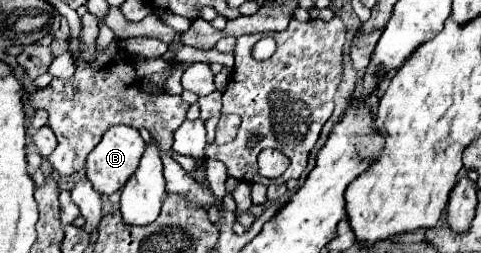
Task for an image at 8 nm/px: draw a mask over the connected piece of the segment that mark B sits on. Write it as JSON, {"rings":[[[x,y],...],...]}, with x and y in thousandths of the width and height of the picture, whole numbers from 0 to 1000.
{"rings":[[[235,494],[218,518],[210,565],[193,589],[193,605],[181,621],[181,708],[198,731],[198,747],[214,771],[231,771],[243,747],[260,731],[260,715],[272,700],[272,684],[285,668],[289,628],[301,597],[301,557],[293,549],[289,518],[264,494]]]}

